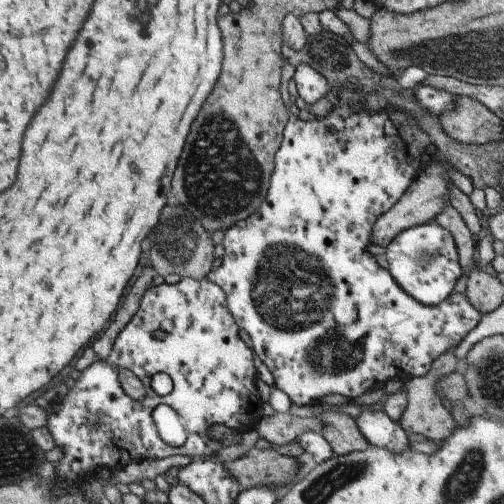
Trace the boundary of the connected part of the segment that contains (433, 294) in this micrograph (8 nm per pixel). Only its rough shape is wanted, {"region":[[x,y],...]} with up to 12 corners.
{"region":[[438,222],[386,247],[396,284],[428,306],[462,276],[457,245]]}

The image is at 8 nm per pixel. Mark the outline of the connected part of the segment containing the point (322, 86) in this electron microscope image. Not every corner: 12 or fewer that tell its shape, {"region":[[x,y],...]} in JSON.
{"region":[[310,64],[296,66],[294,81],[306,104],[318,102],[330,89]]}

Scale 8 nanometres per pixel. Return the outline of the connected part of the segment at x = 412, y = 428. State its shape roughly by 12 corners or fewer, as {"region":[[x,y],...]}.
{"region":[[442,374],[404,381],[407,434],[439,443],[457,427],[438,398]]}

